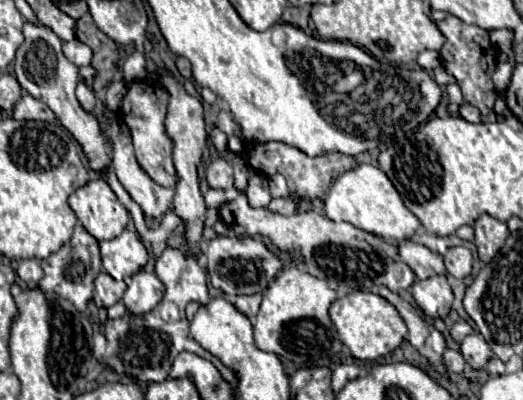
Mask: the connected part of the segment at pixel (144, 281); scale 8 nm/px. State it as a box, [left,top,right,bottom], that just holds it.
[122,269,164,315]

